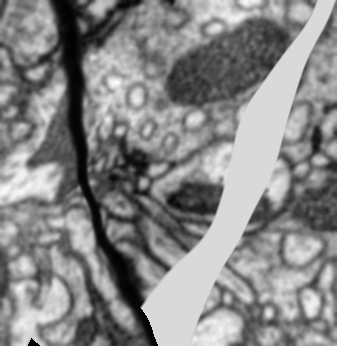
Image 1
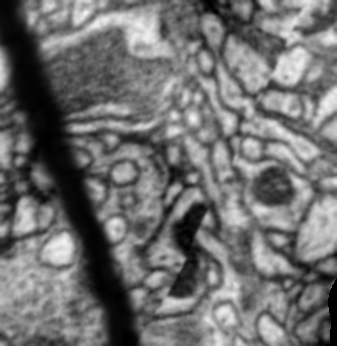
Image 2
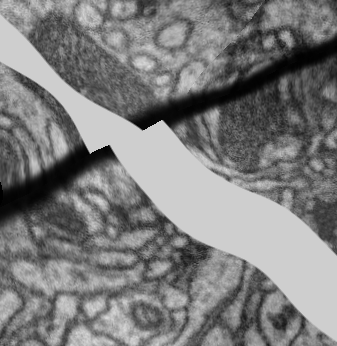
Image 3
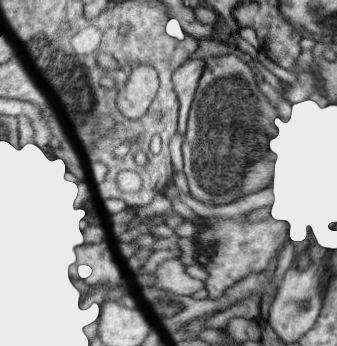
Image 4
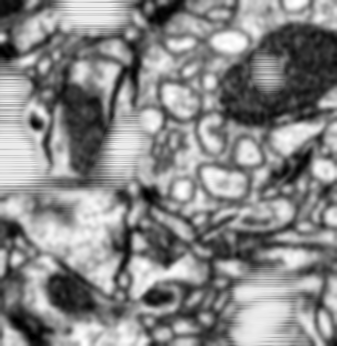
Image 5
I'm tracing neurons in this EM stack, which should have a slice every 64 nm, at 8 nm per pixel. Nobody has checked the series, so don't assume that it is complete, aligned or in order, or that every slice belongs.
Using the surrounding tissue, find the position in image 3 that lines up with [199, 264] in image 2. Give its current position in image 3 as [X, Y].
[63, 228]

